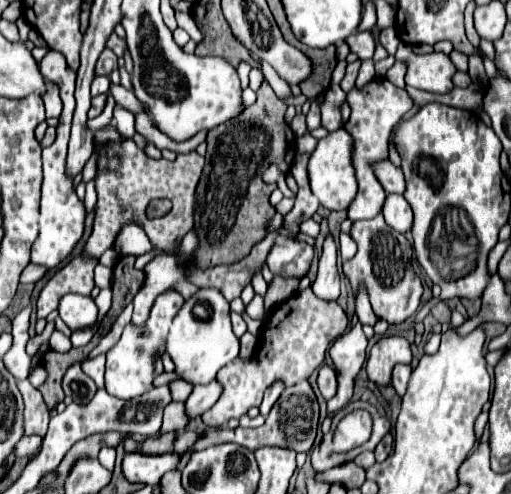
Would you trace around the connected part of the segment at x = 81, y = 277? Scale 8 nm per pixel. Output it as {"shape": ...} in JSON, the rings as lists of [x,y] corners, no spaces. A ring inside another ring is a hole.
{"shape":[[[85,256],[81,260],[69,260],[63,268],[59,268],[37,298],[37,320],[47,318],[57,308],[59,298],[67,292],[81,292],[85,296],[91,294],[95,264],[97,260]]]}

